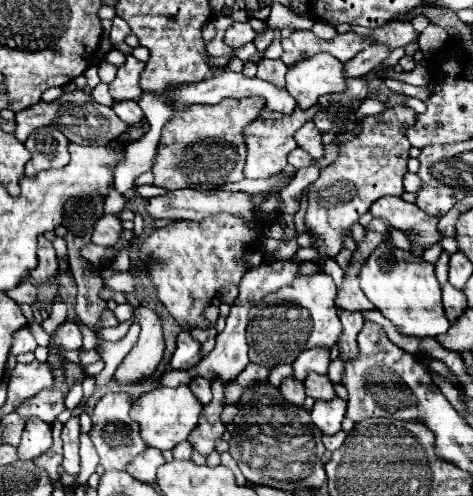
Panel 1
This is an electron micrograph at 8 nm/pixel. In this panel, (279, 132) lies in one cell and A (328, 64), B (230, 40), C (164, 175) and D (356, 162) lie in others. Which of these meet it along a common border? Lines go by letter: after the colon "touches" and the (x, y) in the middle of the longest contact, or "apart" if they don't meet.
A: touches (307, 108)
B: apart
C: touches (244, 141)
D: apart

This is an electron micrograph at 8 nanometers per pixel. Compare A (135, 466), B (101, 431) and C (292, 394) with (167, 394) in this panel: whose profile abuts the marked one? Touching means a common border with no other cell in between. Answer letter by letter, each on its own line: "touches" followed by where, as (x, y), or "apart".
A: touches (155, 447)
B: touches (137, 425)
C: apart

